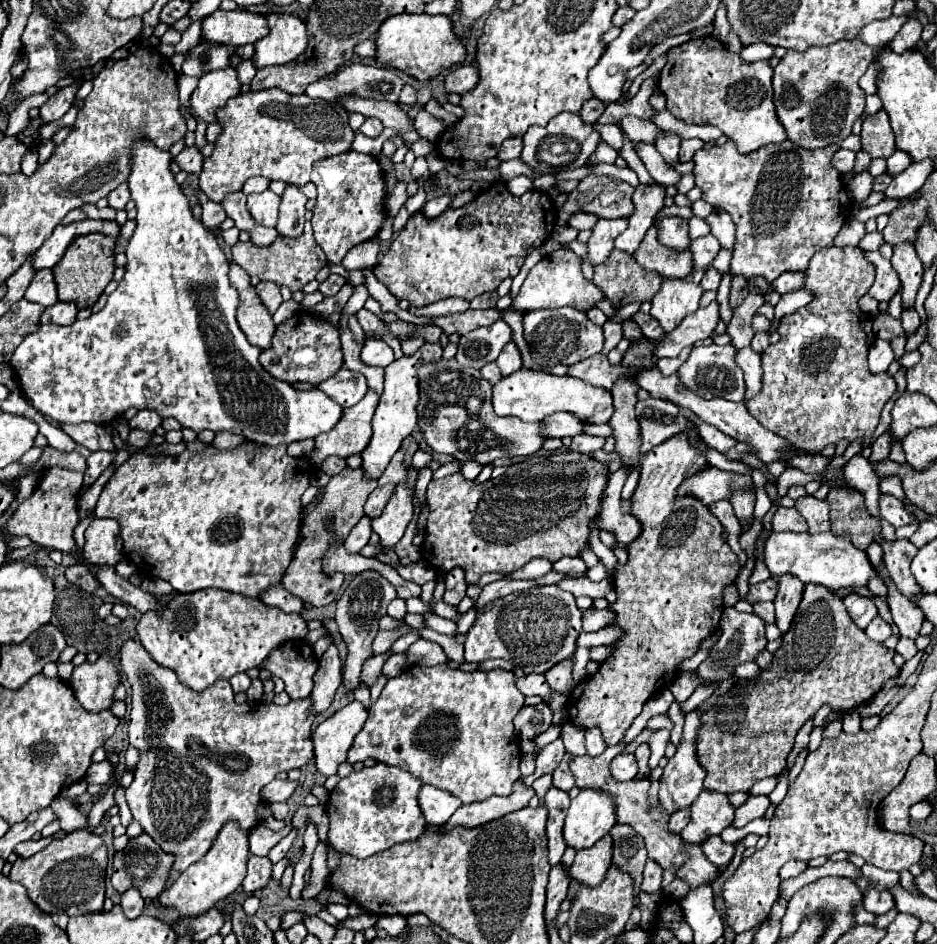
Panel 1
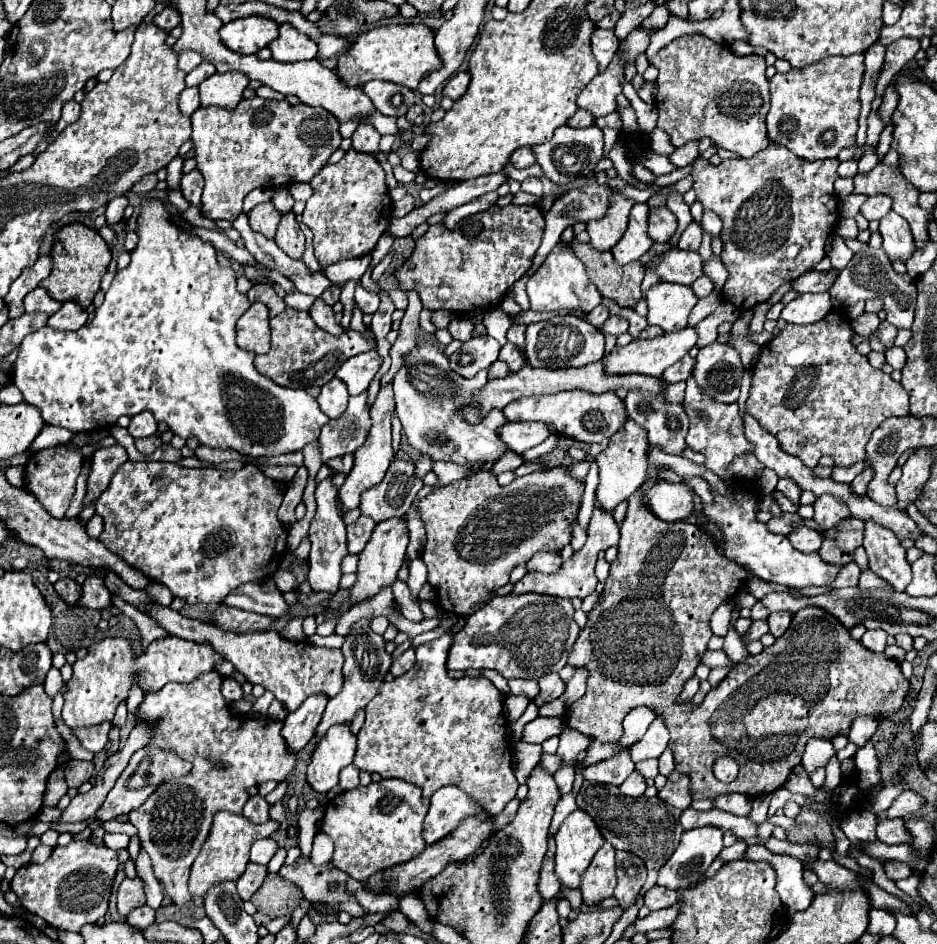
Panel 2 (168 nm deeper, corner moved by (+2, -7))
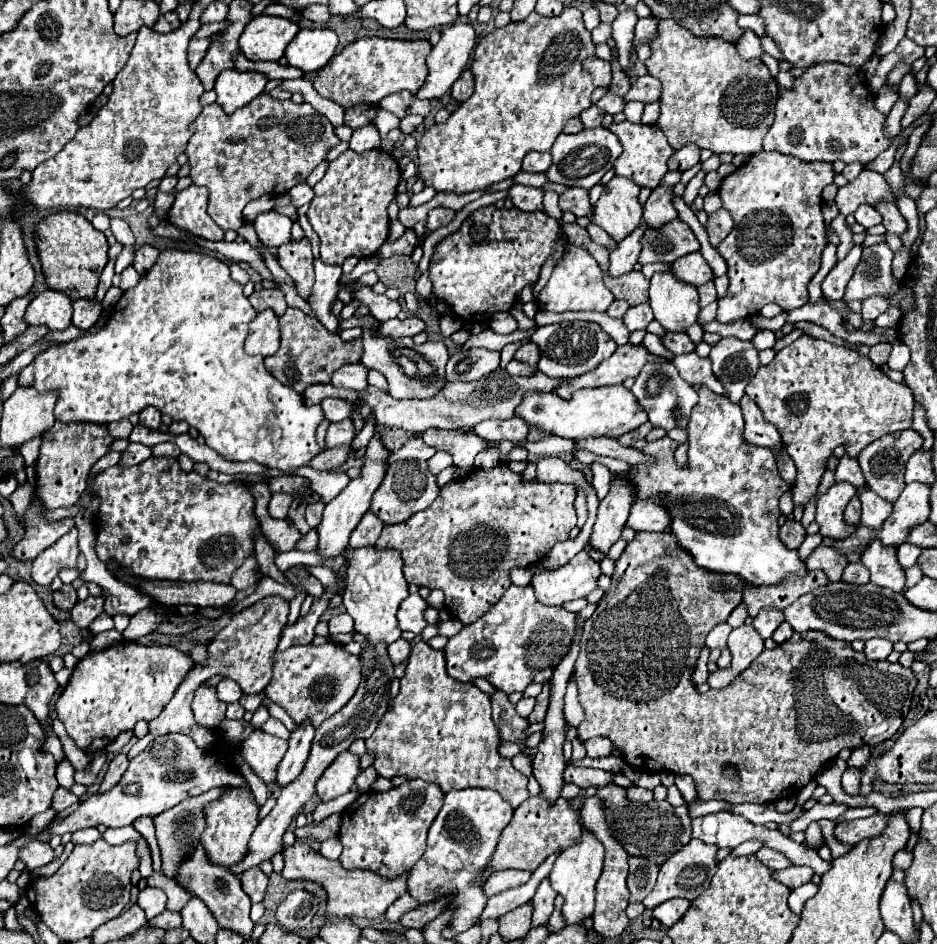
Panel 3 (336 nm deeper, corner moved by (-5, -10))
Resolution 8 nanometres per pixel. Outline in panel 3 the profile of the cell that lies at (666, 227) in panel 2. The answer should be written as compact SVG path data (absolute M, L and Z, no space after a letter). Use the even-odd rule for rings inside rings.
M654 188L648 202L644 204L644 222L652 228L662 228L664 224L670 224L676 218L678 212L672 206L672 188Z

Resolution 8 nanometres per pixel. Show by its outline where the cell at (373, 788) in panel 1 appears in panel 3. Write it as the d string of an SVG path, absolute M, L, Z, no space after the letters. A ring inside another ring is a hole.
M410 780L388 792L364 792L358 800L342 812L340 842L344 846L340 854L340 864L346 870L370 870L382 876L398 876L410 870L426 848L426 834L440 810L444 794L436 784L426 784L424 780Z

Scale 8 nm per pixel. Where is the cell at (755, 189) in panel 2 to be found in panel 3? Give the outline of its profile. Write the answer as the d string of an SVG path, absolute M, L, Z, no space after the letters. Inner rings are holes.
M760 152L750 156L744 166L736 168L720 182L718 194L722 198L722 206L730 212L734 220L734 228L730 236L726 236L718 246L718 252L728 264L730 278L726 296L718 300L718 322L734 322L738 318L748 318L752 314L758 314L770 302L778 304L784 312L800 308L808 302L806 286L820 270L820 256L828 244L820 194L828 184L834 182L834 176L836 172L830 162L808 164L788 154Z

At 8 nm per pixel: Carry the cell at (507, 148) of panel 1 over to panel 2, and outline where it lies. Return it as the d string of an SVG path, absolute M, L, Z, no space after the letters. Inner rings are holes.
M521 147L511 155L511 165L517 169L525 169L535 165L535 153L531 151L531 147Z

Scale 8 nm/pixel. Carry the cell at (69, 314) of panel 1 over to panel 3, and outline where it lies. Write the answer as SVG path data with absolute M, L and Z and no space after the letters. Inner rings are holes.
M76 300L72 324L80 330L90 330L96 324L100 312L102 312L102 306L96 300Z

